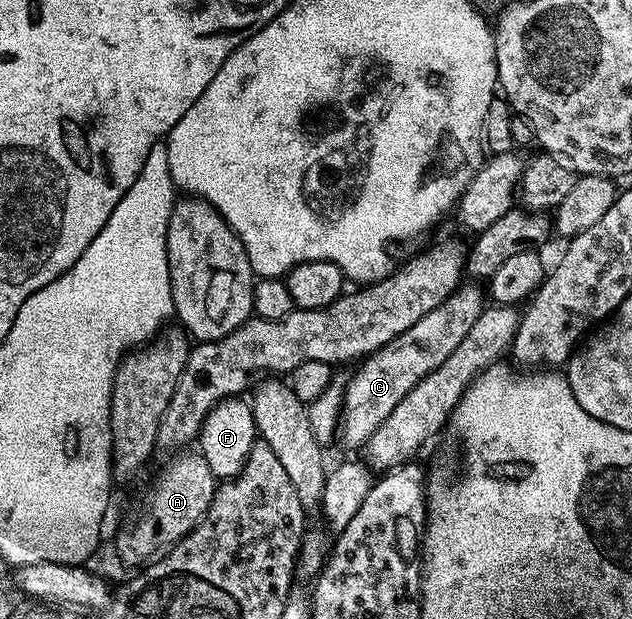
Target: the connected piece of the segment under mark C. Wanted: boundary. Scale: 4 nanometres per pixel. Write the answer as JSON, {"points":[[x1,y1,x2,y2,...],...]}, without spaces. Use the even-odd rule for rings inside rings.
{"points":[[468,283,459,286,451,296,434,308,429,314,424,315,413,327,407,329,402,336,398,336,392,343,384,345,376,353,371,354,363,360,363,365,351,379,348,387,345,386,342,402,341,414,338,422,339,440,344,440,344,445,348,449,359,450,370,439,370,435,378,429,382,421,394,411,394,407,405,398,405,395,411,391,418,382,426,375,432,373,454,353,454,348,458,343,465,341,466,335,470,333,470,327,474,325,475,320,481,315,481,311,486,307,485,292,476,286,479,284]]}

